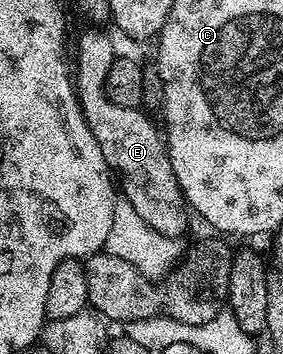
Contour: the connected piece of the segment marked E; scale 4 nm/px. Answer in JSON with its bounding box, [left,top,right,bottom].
[75,27,191,239]

